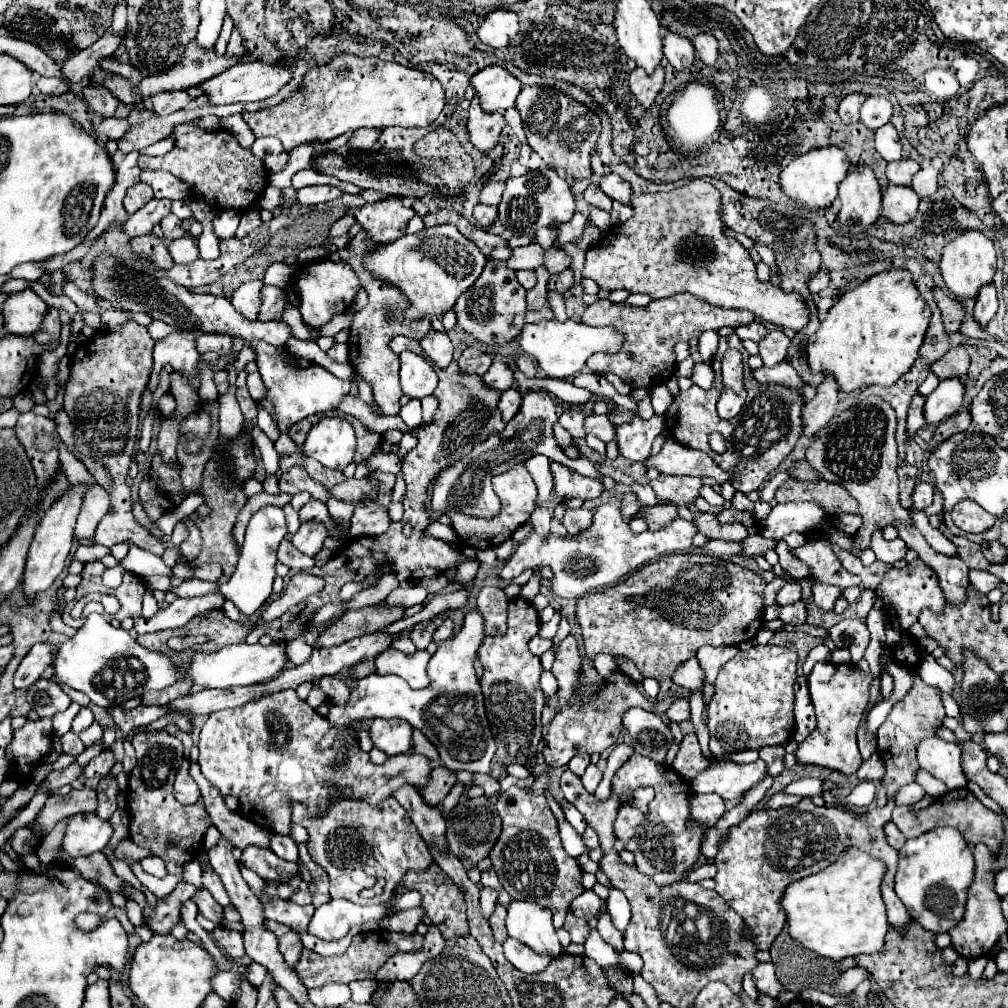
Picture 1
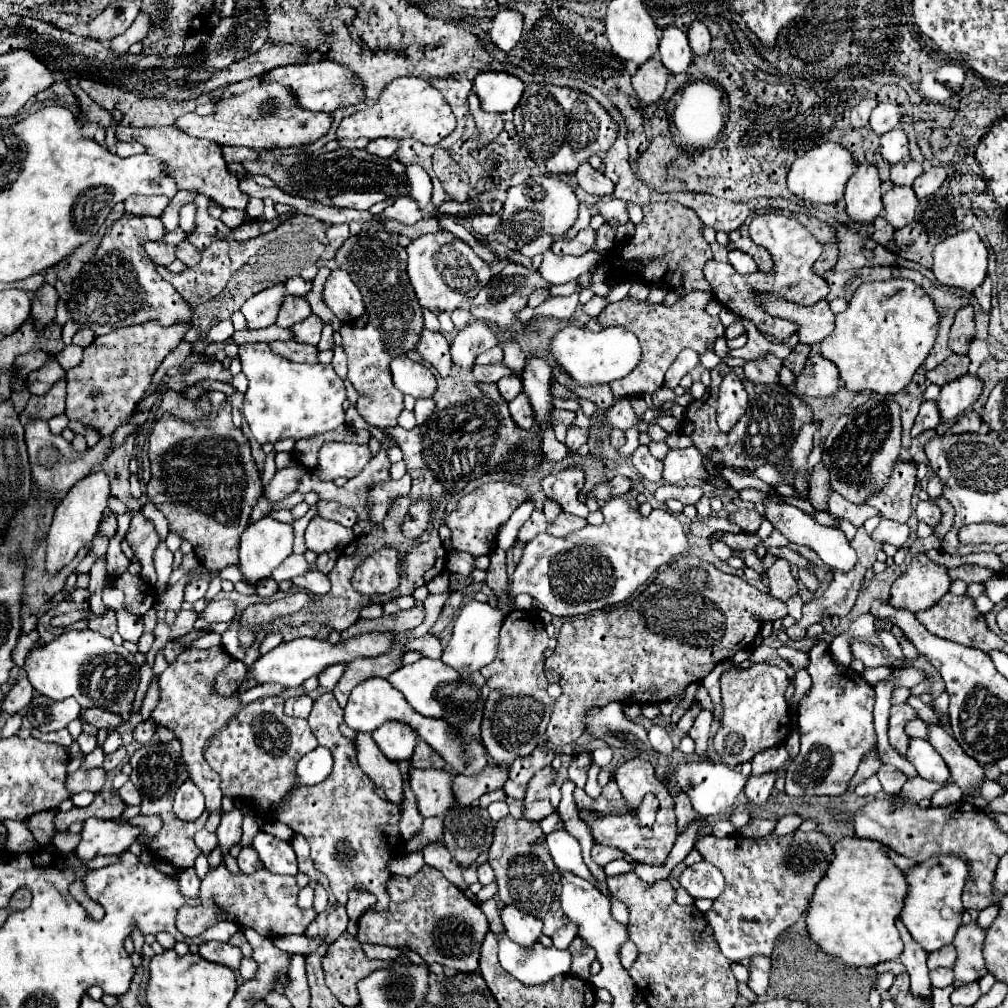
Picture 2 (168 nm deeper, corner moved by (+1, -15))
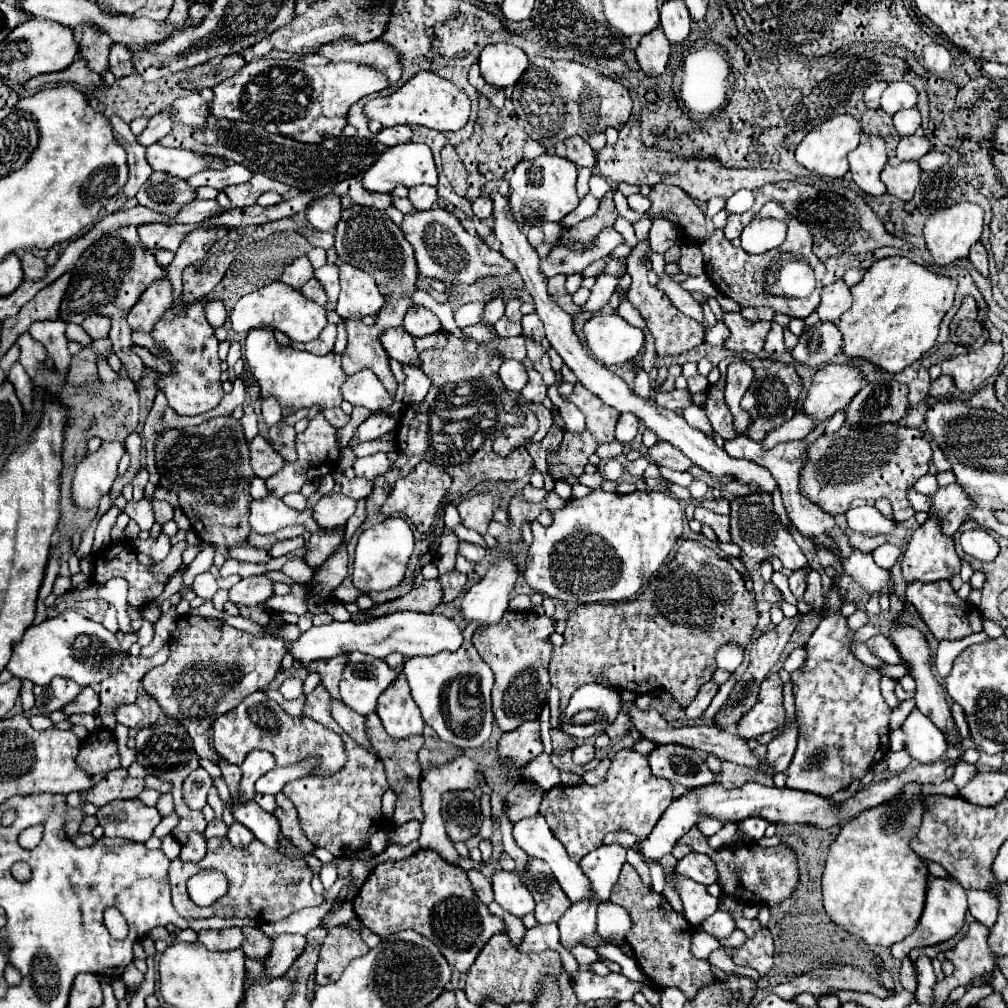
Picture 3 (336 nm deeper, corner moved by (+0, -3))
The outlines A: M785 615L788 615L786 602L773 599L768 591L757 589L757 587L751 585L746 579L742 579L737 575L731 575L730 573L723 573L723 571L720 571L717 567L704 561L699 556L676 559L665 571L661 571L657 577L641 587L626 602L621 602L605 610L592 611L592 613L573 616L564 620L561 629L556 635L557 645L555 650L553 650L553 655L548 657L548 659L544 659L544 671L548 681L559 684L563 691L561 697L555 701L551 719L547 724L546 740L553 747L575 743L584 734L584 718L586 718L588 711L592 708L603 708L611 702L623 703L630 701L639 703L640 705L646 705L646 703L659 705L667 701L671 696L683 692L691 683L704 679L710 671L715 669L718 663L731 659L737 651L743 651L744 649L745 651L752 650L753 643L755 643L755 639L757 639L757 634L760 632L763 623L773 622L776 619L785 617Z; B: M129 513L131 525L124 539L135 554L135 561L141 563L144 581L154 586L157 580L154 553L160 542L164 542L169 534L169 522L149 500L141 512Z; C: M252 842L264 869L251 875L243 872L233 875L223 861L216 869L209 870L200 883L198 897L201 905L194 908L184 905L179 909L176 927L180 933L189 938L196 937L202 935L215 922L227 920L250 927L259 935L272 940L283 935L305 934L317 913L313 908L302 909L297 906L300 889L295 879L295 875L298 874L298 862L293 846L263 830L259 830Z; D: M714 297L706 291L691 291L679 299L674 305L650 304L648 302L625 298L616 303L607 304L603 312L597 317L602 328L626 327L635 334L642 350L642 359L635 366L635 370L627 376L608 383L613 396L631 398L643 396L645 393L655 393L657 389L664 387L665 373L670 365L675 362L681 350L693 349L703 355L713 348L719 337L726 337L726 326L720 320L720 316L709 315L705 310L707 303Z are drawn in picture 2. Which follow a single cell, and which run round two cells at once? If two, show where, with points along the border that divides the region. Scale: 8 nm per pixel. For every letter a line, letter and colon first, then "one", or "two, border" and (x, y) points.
A: one
B: two, border (140, 513), (152, 524), (160, 541)
C: two, border (264, 868), (278, 874), (294, 876)
D: one

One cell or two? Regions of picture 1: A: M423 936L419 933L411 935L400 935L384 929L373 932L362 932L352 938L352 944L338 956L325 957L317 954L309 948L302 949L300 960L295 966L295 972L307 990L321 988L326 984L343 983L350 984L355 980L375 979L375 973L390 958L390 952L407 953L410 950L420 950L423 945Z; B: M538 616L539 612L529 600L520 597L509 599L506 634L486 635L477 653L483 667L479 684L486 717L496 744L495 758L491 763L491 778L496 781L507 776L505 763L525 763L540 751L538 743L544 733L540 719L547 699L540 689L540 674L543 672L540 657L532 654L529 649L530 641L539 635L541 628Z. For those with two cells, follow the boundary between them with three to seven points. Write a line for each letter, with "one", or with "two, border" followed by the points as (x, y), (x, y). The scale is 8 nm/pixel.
A: one
B: one

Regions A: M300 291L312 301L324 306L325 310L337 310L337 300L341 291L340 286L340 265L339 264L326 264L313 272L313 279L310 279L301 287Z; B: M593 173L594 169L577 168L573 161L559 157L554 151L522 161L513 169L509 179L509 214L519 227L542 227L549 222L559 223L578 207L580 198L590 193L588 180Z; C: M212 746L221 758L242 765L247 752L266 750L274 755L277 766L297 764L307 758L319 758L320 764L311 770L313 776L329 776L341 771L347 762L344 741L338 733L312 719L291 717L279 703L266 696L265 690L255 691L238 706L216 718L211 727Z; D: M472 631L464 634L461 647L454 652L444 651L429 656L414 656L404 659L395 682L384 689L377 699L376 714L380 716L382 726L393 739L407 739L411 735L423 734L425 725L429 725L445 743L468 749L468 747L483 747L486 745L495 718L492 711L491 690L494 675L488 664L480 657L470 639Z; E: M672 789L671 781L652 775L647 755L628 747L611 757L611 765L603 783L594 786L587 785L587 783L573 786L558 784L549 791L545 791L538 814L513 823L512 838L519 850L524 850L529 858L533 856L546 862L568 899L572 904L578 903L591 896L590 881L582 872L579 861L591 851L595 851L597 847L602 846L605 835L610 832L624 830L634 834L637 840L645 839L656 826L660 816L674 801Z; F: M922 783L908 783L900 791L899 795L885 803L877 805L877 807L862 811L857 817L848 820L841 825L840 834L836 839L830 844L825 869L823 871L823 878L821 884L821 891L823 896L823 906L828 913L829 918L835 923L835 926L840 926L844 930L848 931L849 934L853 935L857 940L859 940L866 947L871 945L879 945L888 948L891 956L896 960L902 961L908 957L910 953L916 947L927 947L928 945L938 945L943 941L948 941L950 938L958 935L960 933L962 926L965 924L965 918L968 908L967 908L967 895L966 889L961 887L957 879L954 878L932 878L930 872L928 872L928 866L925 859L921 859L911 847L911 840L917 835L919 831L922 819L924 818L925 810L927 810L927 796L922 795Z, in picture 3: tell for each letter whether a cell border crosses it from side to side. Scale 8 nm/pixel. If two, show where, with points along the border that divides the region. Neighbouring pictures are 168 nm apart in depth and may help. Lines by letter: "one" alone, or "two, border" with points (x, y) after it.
A: two, border (313, 278), (315, 277), (319, 281), (326, 292), (328, 299), (323, 305)
B: two, border (577, 168), (576, 193), (579, 198)
C: one
D: two, border (400, 669), (404, 674), (411, 697), (419, 709), (425, 724)
E: two, border (538, 814), (547, 822), (551, 832), (559, 840), (565, 852), (578, 863)
F: two, border (930, 875), (925, 890), (924, 905), (915, 929), (888, 948)

